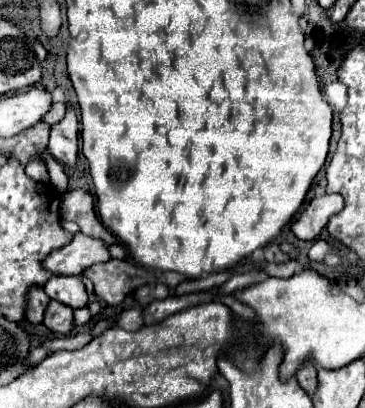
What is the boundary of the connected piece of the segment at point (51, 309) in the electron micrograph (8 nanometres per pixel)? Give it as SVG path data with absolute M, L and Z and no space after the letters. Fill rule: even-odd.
M50 301L44 319L46 319L46 327L52 333L70 335L70 331L74 329L74 313L72 313L72 309L66 309L66 305L58 305L58 301Z

